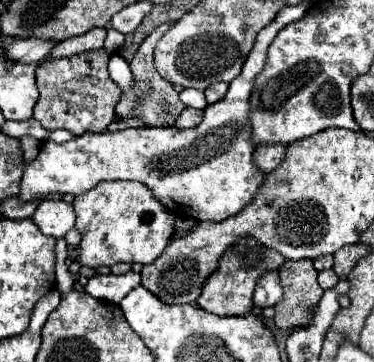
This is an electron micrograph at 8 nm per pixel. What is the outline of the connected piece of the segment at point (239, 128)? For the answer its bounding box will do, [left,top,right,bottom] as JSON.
[19,1,309,223]

